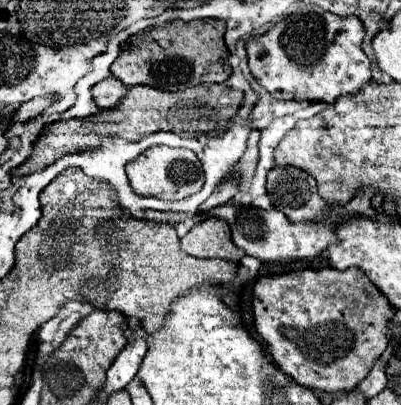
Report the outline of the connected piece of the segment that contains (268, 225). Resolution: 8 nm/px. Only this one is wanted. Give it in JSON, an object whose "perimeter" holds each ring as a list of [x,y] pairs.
{"perimeter":[[[370,188],[356,190],[356,196],[346,206],[336,208],[336,214],[328,214],[322,222],[300,222],[300,224],[294,224],[276,208],[260,210],[260,208],[252,208],[252,206],[234,206],[230,202],[208,210],[204,216],[214,216],[214,218],[226,220],[228,226],[230,226],[230,232],[232,232],[232,242],[236,246],[240,246],[248,256],[254,256],[254,258],[260,258],[260,260],[266,260],[266,262],[300,260],[300,258],[318,256],[326,246],[330,246],[330,242],[334,242],[332,224],[338,218],[350,216],[350,214],[374,216],[372,196],[374,196],[374,192]]]}

